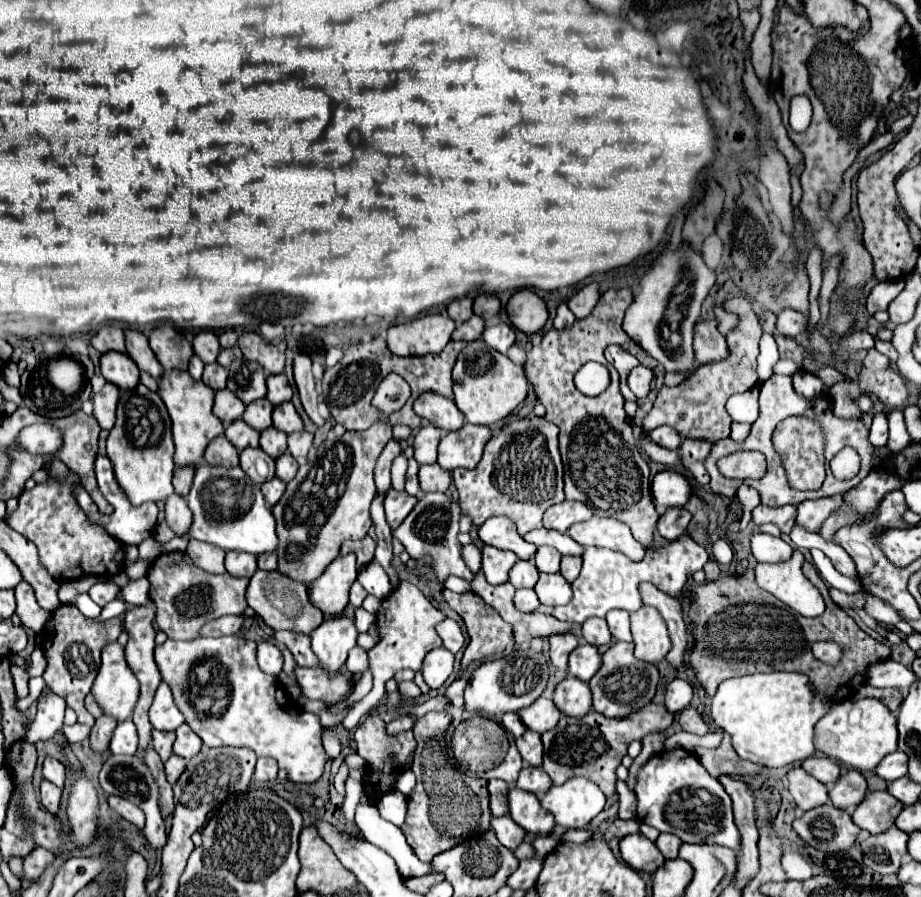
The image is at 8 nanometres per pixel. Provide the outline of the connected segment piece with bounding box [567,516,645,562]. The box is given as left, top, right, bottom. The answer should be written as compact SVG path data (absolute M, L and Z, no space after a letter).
M593 516L585 522L573 524L567 534L581 546L603 546L627 554L631 560L639 562L645 556L645 548L633 538L627 524L615 518Z

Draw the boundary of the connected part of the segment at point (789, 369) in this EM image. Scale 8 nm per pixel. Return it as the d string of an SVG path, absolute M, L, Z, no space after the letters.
M779 360L775 366L773 366L773 374L795 374L797 372L797 364L791 362L791 360Z

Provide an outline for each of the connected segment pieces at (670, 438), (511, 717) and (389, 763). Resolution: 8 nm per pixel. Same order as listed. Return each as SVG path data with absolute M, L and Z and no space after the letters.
M657 426L655 430L649 432L651 440L663 448L669 448L669 450L677 450L681 446L681 436L669 428L669 426Z
M509 712L509 714L503 714L503 728L507 730L507 732L511 732L515 738L519 738L527 728L523 726L523 722L519 720L519 716L517 714L513 714L513 712Z
M373 712L369 714L357 728L355 728L355 742L357 742L357 754L361 758L367 760L369 764L369 772L365 776L365 790L373 800L379 800L383 792L389 792L395 786L397 776L401 774L401 770L405 770L407 766L407 758L409 754L413 754L415 750L415 738L413 732L401 732L399 736L391 738L385 734L385 722Z

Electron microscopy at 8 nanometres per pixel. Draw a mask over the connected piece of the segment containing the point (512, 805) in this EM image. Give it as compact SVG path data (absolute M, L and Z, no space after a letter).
M519 788L509 790L509 814L531 834L551 834L555 828L555 820L547 810L543 810L537 796Z

